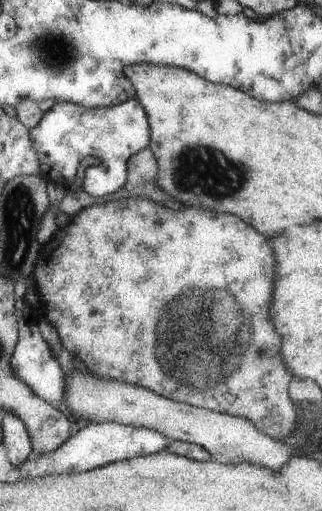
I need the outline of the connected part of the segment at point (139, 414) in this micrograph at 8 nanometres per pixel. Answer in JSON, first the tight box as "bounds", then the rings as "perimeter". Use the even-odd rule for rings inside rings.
{"bounds":[61,369,292,471],"perimeter":[[[79,369],[66,378],[66,393],[61,402],[78,418],[90,423],[106,421],[155,430],[171,441],[188,441],[203,446],[211,458],[221,463],[252,463],[277,471],[287,464],[292,448],[260,431],[251,420],[228,413],[179,403],[132,383],[105,379]]]}

